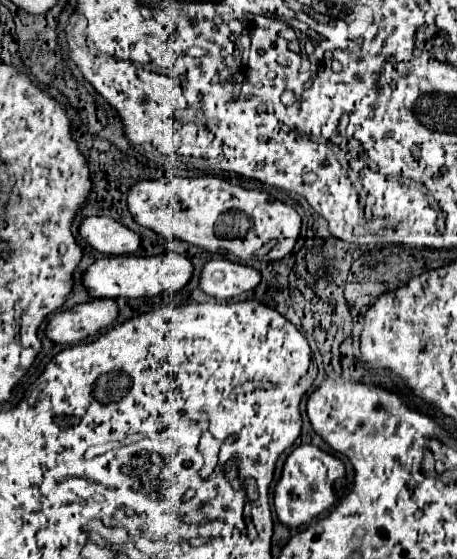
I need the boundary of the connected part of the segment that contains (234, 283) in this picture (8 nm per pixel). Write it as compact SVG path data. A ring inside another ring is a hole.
M208 260L200 272L200 290L212 298L234 298L246 290L256 288L260 272L230 260Z

